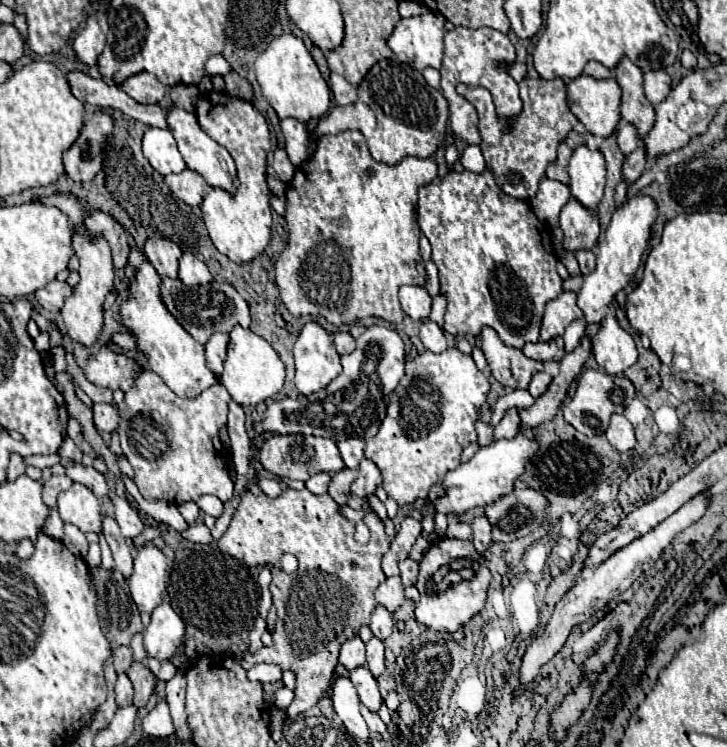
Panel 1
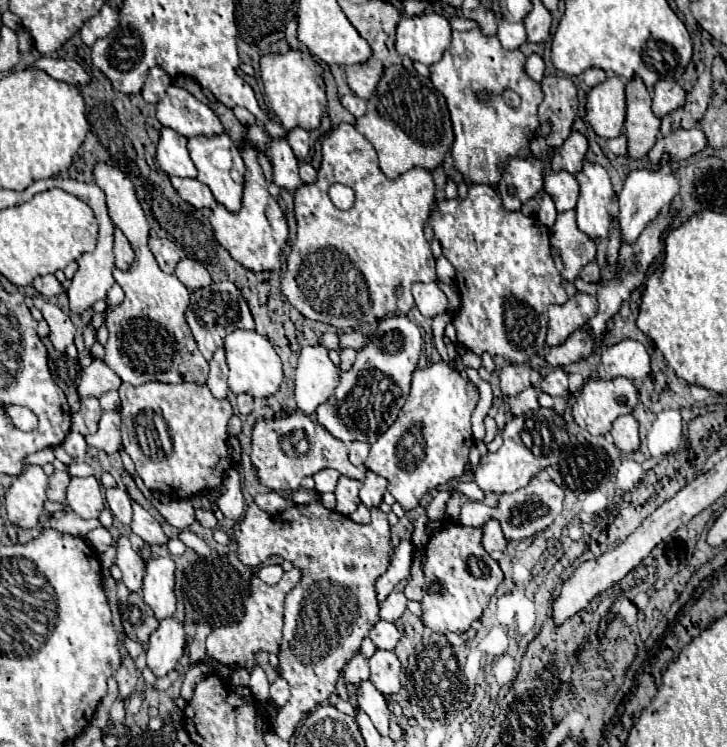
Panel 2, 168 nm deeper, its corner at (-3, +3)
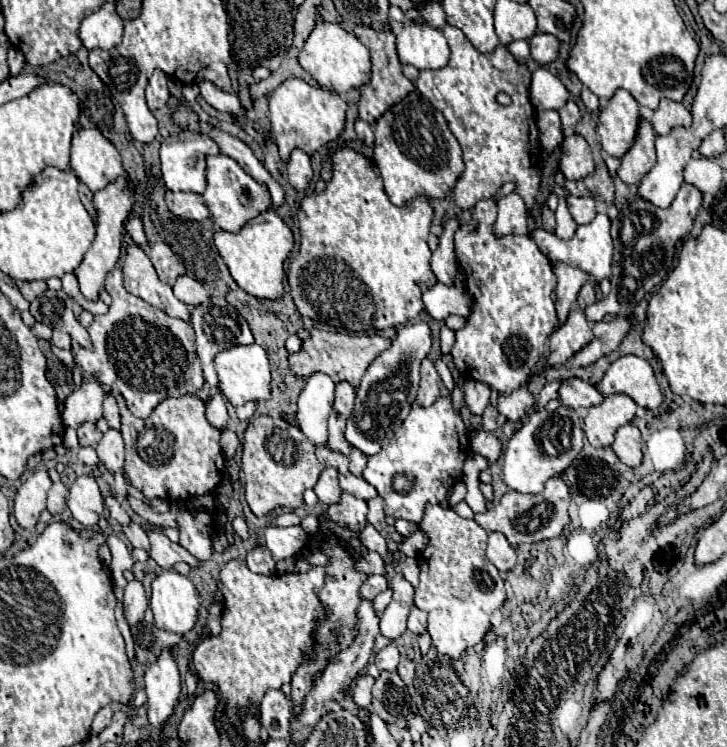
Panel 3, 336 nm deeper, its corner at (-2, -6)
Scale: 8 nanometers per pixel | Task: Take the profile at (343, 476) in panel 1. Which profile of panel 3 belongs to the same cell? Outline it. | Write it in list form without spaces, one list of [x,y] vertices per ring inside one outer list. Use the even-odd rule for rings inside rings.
[[[342,492],[340,502],[328,508],[328,516],[340,526],[360,532],[366,526],[366,502],[348,492]]]

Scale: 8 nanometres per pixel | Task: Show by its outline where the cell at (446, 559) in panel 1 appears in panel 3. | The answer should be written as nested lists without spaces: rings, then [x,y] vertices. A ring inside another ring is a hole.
[[[428,506],[424,518],[420,522],[420,530],[428,534],[430,542],[424,552],[418,556],[420,566],[420,584],[416,586],[414,604],[428,612],[428,634],[432,636],[432,644],[438,648],[440,654],[448,658],[460,658],[460,654],[478,644],[490,628],[490,618],[496,610],[502,608],[506,600],[504,580],[500,578],[496,566],[486,558],[486,542],[488,534],[474,522],[458,516],[452,508],[442,506]]]

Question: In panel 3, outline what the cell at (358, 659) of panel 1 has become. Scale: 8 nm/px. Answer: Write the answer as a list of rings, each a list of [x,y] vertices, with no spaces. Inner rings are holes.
[[[362,674],[354,680],[352,684],[352,696],[354,696],[354,702],[360,706],[360,708],[368,708],[370,706],[370,700],[372,700],[372,694],[370,694],[370,688],[374,684],[374,678],[368,676],[368,674]]]

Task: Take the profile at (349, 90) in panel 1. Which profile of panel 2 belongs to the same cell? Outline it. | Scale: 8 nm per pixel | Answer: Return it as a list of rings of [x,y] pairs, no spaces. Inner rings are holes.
[[[345,95],[345,97],[341,99],[341,105],[343,105],[351,115],[355,115],[355,117],[363,117],[363,115],[367,113],[365,101],[359,99],[357,95]]]

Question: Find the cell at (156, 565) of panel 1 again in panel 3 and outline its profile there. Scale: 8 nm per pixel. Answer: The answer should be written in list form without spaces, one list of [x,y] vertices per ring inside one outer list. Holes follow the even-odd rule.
[[[166,570],[154,578],[150,610],[158,628],[174,634],[188,632],[196,622],[198,606],[200,598],[186,576],[176,570]]]

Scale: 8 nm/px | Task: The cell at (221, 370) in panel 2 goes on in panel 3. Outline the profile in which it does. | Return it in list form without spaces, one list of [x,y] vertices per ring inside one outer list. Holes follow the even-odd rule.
[[[214,394],[206,406],[206,418],[216,426],[216,428],[224,428],[226,420],[228,420],[228,412],[226,412],[226,404],[222,394]]]

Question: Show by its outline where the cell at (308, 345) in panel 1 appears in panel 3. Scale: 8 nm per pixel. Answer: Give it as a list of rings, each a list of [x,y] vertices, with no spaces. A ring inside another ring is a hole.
[[[316,372],[306,378],[306,384],[298,396],[296,420],[306,438],[314,444],[326,444],[328,440],[328,414],[334,402],[334,382],[330,376]]]

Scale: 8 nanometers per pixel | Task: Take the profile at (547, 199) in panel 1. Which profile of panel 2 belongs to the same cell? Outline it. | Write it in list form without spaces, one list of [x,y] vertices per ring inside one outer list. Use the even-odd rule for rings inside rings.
[[[567,171],[549,173],[545,179],[545,191],[555,201],[557,211],[571,211],[577,207],[579,183],[571,173],[567,173]]]

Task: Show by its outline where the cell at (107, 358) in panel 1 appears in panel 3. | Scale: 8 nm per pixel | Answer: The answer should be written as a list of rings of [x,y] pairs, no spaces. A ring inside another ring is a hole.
[[[84,380],[80,388],[76,388],[64,404],[62,422],[64,426],[78,428],[82,422],[96,422],[102,418],[106,390],[98,380]]]

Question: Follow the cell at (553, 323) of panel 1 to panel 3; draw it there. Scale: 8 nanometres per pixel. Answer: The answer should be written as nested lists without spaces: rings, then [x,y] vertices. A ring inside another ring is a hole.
[[[572,308],[566,322],[560,324],[548,336],[548,366],[564,364],[572,358],[582,346],[586,346],[594,338],[586,314],[580,308]]]

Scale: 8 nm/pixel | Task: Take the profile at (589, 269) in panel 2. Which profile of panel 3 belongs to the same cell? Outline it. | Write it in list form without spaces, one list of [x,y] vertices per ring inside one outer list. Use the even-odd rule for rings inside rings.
[[[590,282],[584,284],[584,288],[580,290],[578,294],[578,306],[580,308],[586,308],[588,304],[594,304],[596,302],[596,292],[594,292],[594,286]]]

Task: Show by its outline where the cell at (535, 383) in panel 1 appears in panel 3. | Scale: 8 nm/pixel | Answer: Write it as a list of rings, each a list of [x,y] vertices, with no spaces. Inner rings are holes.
[[[568,378],[562,380],[560,390],[558,390],[558,400],[572,410],[578,408],[590,408],[594,404],[602,402],[602,394],[588,382],[580,380],[580,378]]]

